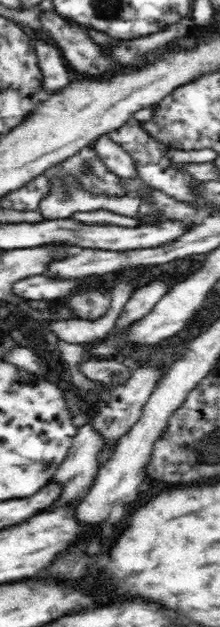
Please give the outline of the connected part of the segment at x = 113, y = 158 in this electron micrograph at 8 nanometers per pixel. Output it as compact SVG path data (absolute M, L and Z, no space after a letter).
M107 134L96 142L93 149L97 151L105 166L118 177L123 180L140 178L137 175L136 164L133 162L132 156Z

